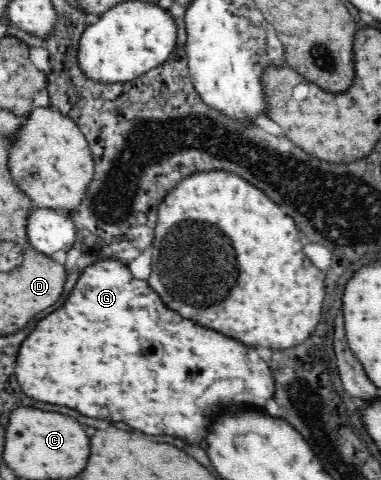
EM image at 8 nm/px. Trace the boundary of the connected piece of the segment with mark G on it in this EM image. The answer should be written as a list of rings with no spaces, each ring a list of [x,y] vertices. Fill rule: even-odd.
[[[98,262],[94,266],[86,267],[84,274],[78,278],[72,296],[66,298],[66,304],[50,314],[48,318],[44,318],[34,332],[28,336],[28,340],[22,344],[20,354],[18,354],[18,362],[20,366],[16,368],[18,374],[18,382],[24,388],[26,394],[32,394],[34,400],[38,402],[46,402],[46,404],[58,404],[58,406],[66,406],[72,410],[78,410],[80,414],[88,416],[88,418],[100,418],[100,420],[116,420],[116,422],[124,422],[128,426],[132,426],[134,430],[140,430],[144,434],[152,434],[152,436],[174,436],[180,438],[186,444],[198,446],[202,442],[206,442],[206,436],[210,432],[210,422],[214,422],[214,418],[218,414],[224,414],[226,410],[214,410],[220,406],[258,406],[258,408],[266,408],[266,402],[270,398],[274,398],[274,374],[272,369],[264,364],[264,360],[258,356],[256,350],[248,350],[244,344],[228,338],[224,334],[220,334],[215,330],[200,327],[196,322],[186,320],[173,310],[170,310],[162,299],[148,286],[146,281],[134,279],[132,274],[128,272],[128,268],[124,268],[118,262]]]

